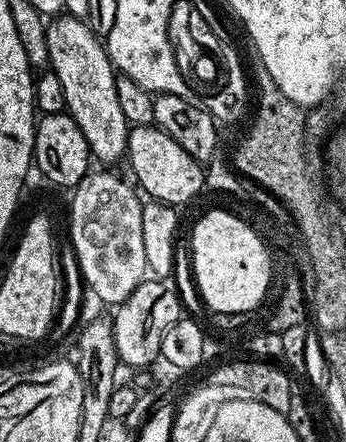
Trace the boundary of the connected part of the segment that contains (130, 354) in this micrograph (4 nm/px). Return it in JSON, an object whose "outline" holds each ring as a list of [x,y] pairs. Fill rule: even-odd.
{"outline":[[[145,278],[143,282],[126,298],[123,303],[116,307],[115,318],[112,317],[111,323],[114,328],[114,346],[118,352],[120,361],[132,368],[147,368],[155,358],[160,357],[161,340],[165,332],[182,317],[181,302],[178,294],[171,288],[166,288],[167,284],[162,279]]]}

